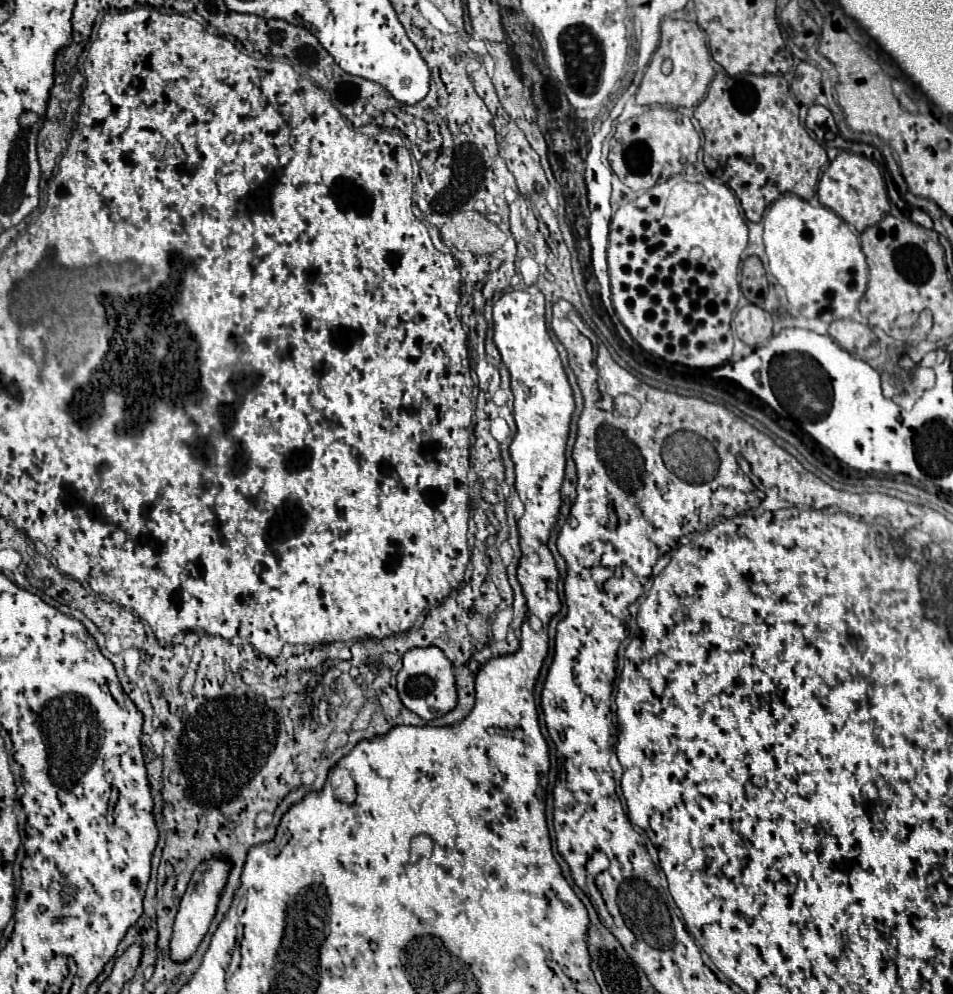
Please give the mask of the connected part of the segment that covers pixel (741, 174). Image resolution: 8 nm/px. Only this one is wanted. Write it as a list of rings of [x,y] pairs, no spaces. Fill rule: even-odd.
[[[718,72],[708,88],[706,98],[694,108],[694,116],[704,132],[704,164],[712,176],[722,178],[738,196],[744,216],[750,222],[760,222],[766,206],[774,202],[784,192],[792,192],[804,200],[810,200],[816,194],[820,168],[828,162],[826,150],[808,136],[806,128],[798,122],[798,104],[790,96],[788,82],[784,76],[762,74],[754,76],[750,72],[728,76]]]

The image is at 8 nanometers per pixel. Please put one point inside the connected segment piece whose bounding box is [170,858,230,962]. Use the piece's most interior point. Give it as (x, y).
(196, 911)

